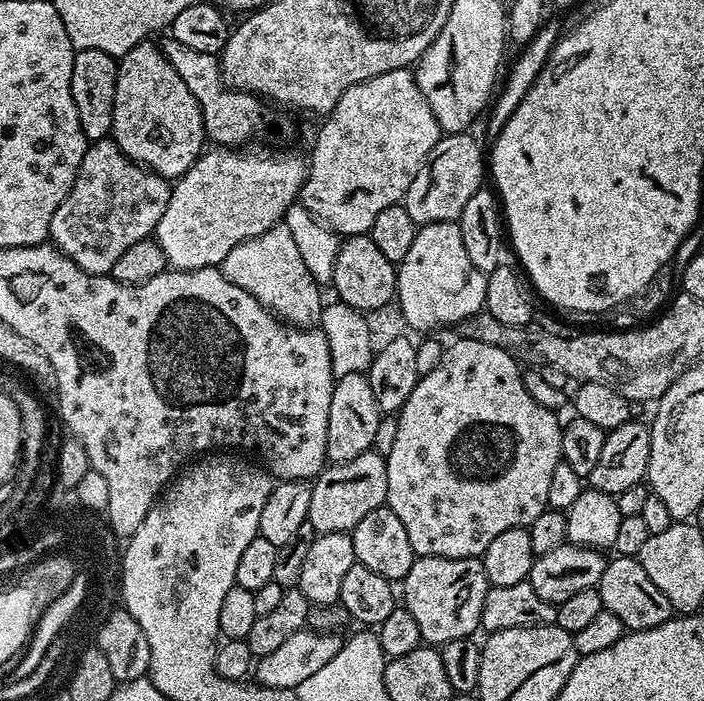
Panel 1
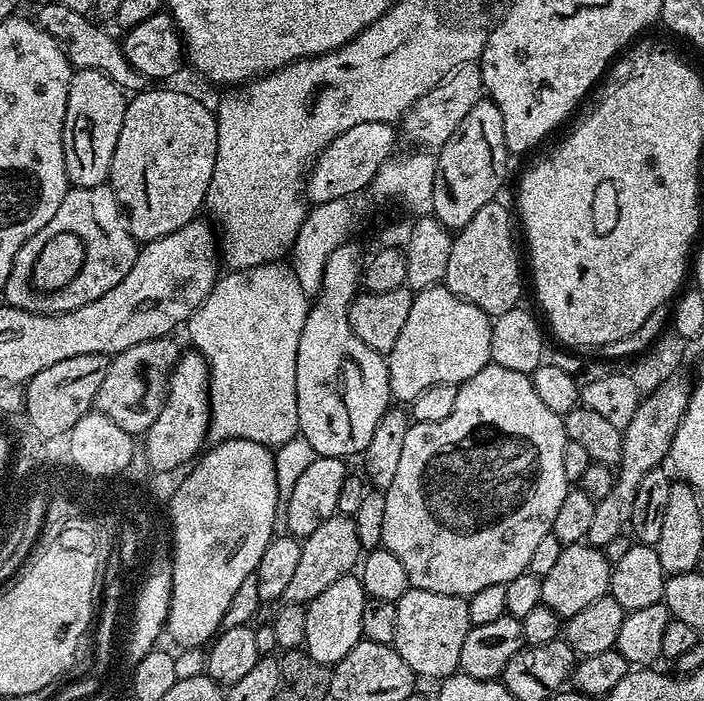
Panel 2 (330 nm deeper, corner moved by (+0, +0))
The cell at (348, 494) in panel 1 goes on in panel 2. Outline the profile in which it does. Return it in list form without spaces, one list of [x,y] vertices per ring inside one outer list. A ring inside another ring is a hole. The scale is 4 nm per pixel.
[[[339,514],[326,518],[312,534],[302,540],[300,549],[302,558],[298,558],[298,567],[286,586],[283,599],[289,604],[307,606],[311,600],[318,598],[318,594],[322,594],[322,590],[326,590],[326,586],[330,586],[330,582],[338,582],[338,578],[349,575],[357,567],[362,549],[355,519]]]

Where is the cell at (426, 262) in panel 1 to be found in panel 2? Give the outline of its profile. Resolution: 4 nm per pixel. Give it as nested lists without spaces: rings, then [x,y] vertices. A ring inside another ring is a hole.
[[[437,286],[415,293],[410,315],[394,341],[394,350],[386,354],[393,401],[410,402],[422,390],[430,390],[430,386],[459,386],[474,378],[491,361],[491,333],[492,320],[488,313],[458,298],[449,288]]]

